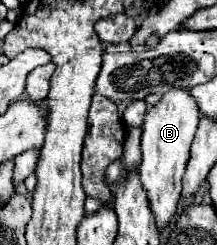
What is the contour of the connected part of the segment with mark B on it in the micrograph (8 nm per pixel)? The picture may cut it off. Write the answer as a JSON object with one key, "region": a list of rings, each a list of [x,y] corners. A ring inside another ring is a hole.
{"region":[[[175,87],[175,91],[167,91],[161,101],[147,111],[143,121],[143,137],[141,151],[143,161],[139,165],[141,181],[147,189],[151,209],[157,219],[157,227],[163,229],[171,217],[177,213],[177,203],[181,195],[181,179],[189,161],[189,147],[193,135],[197,131],[201,113],[195,99],[189,93],[189,87]]]}

